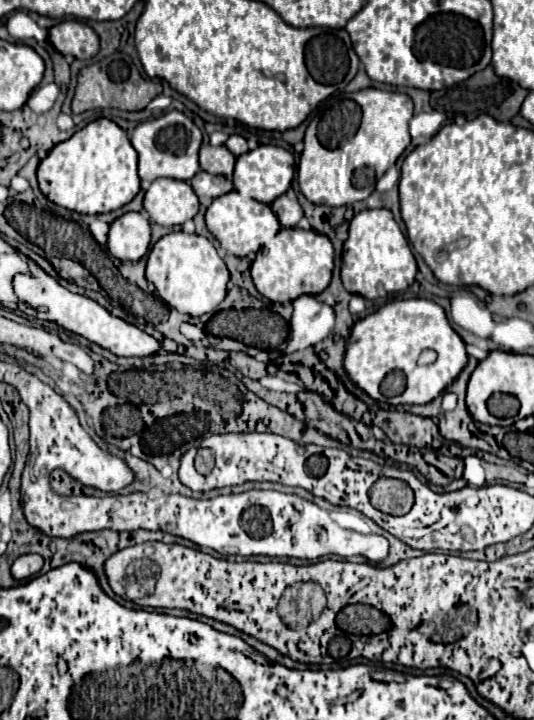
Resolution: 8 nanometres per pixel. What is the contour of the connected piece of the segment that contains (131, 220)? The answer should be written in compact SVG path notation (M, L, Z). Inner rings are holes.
M128 211L108 231L108 251L120 261L138 261L150 247L150 223L142 213Z

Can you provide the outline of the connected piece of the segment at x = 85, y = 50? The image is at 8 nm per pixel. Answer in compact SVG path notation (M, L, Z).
M66 19L48 31L50 43L62 55L72 55L76 59L90 59L98 51L98 35L94 29L82 21Z

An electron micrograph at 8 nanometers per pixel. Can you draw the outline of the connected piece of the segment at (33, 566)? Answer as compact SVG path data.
M20 555L12 565L12 575L14 575L14 579L32 577L34 573L38 573L42 569L42 563L44 563L44 559L40 555Z

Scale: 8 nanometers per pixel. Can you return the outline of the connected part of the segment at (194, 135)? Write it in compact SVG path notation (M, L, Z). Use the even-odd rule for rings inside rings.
M172 109L158 119L150 119L138 123L130 135L132 147L138 151L138 175L146 181L154 181L158 177L172 177L188 181L198 171L198 149L202 143L202 131L188 119L184 113Z

